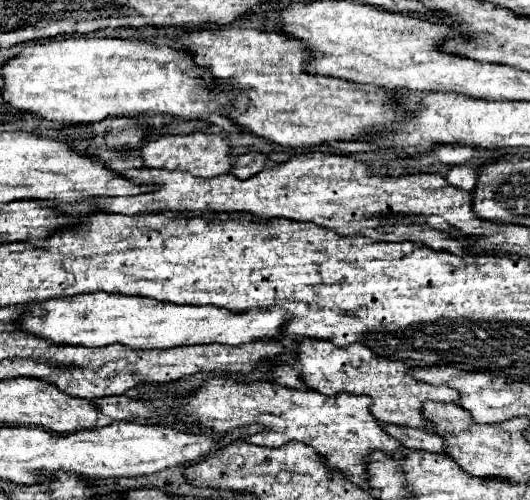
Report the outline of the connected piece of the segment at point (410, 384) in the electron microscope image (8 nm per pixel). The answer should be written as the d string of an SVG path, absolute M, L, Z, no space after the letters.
M303 338L299 344L297 360L303 364L301 378L311 390L317 390L327 396L337 396L341 392L347 394L367 394L373 398L371 412L379 416L381 422L405 426L405 428L417 428L435 432L435 426L423 416L423 404L433 402L459 402L459 392L449 386L431 386L425 382L419 382L411 376L411 368L405 366L401 360L389 360L385 356L377 356L363 344L349 344L345 348L339 348L331 344L329 340L317 340L317 338Z

